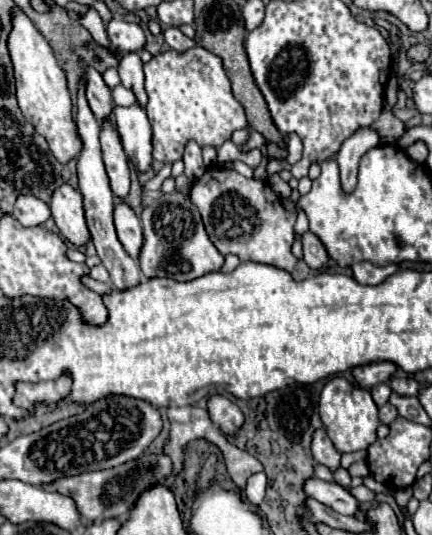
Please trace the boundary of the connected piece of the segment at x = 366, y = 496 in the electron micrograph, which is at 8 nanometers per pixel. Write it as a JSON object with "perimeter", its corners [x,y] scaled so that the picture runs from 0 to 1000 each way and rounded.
{"perimeter":[[[836,907],[836,910],[808,910],[803,918],[808,918],[831,940],[863,940],[863,933],[868,933],[868,921],[854,918],[845,907]]]}

